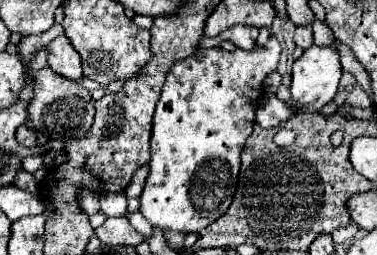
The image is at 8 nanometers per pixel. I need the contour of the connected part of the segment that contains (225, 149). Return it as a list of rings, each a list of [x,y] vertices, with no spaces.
[[[269,37],[265,49],[235,49],[231,53],[221,47],[197,49],[195,55],[177,61],[171,67],[153,119],[149,177],[145,179],[143,193],[139,197],[139,213],[151,223],[151,227],[173,229],[181,233],[199,233],[227,213],[237,185],[241,163],[239,155],[245,139],[251,135],[255,109],[259,105],[259,97],[263,95],[263,79],[277,69],[279,53],[281,45],[275,37]]]

